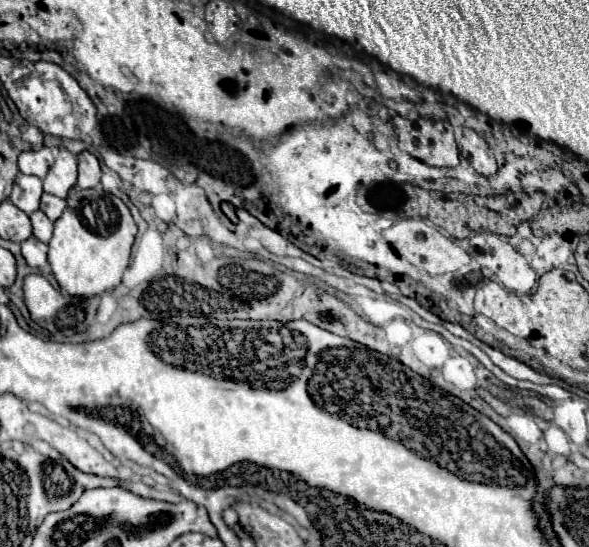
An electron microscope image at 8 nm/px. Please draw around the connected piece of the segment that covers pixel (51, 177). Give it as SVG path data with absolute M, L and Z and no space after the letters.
M61 147L57 151L57 159L55 159L53 167L49 169L47 177L43 179L43 189L45 189L45 193L65 199L69 189L75 187L75 183L77 183L77 157Z

